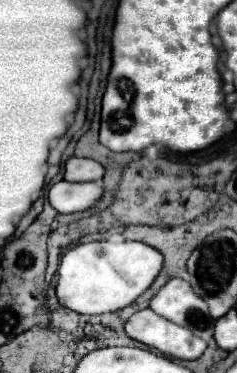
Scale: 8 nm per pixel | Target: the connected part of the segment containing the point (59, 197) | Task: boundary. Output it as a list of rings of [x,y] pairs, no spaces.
[[[60,180],[48,190],[48,202],[50,206],[60,214],[72,214],[88,210],[92,204],[96,204],[102,196],[102,184],[100,182],[66,182]]]

